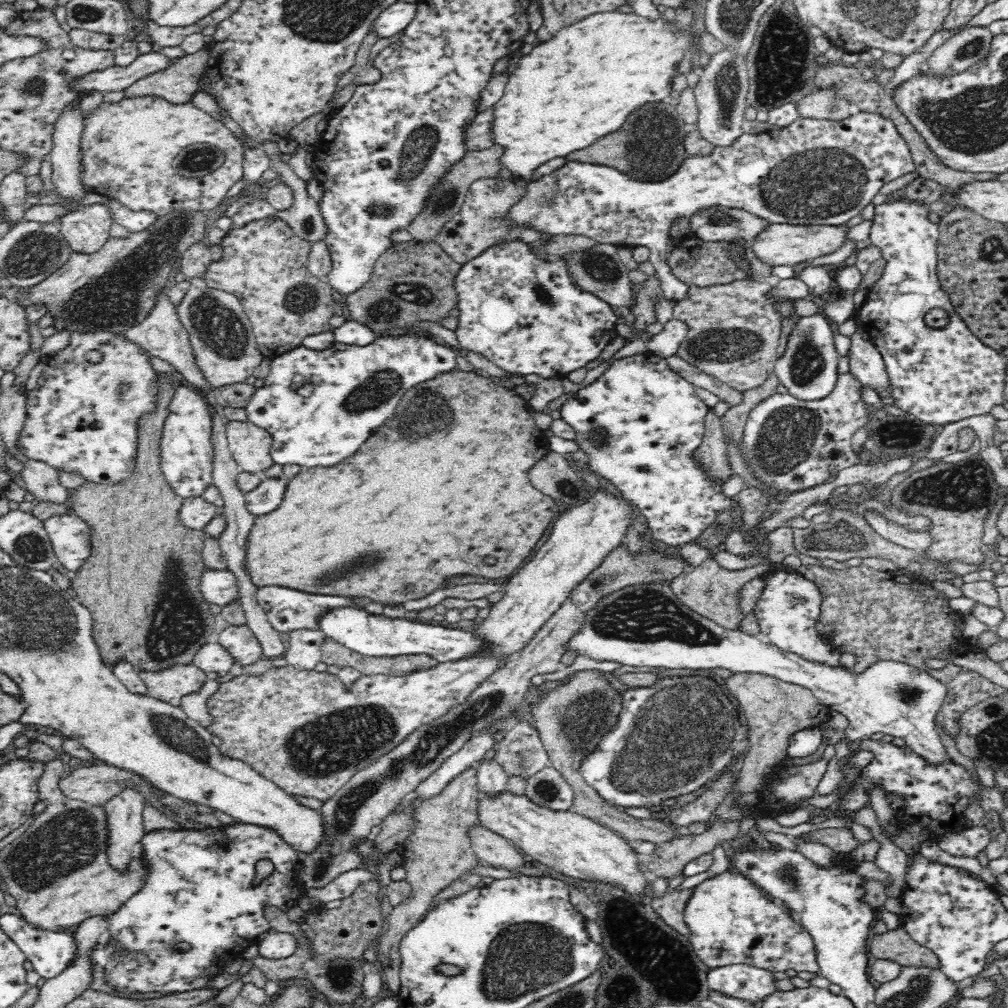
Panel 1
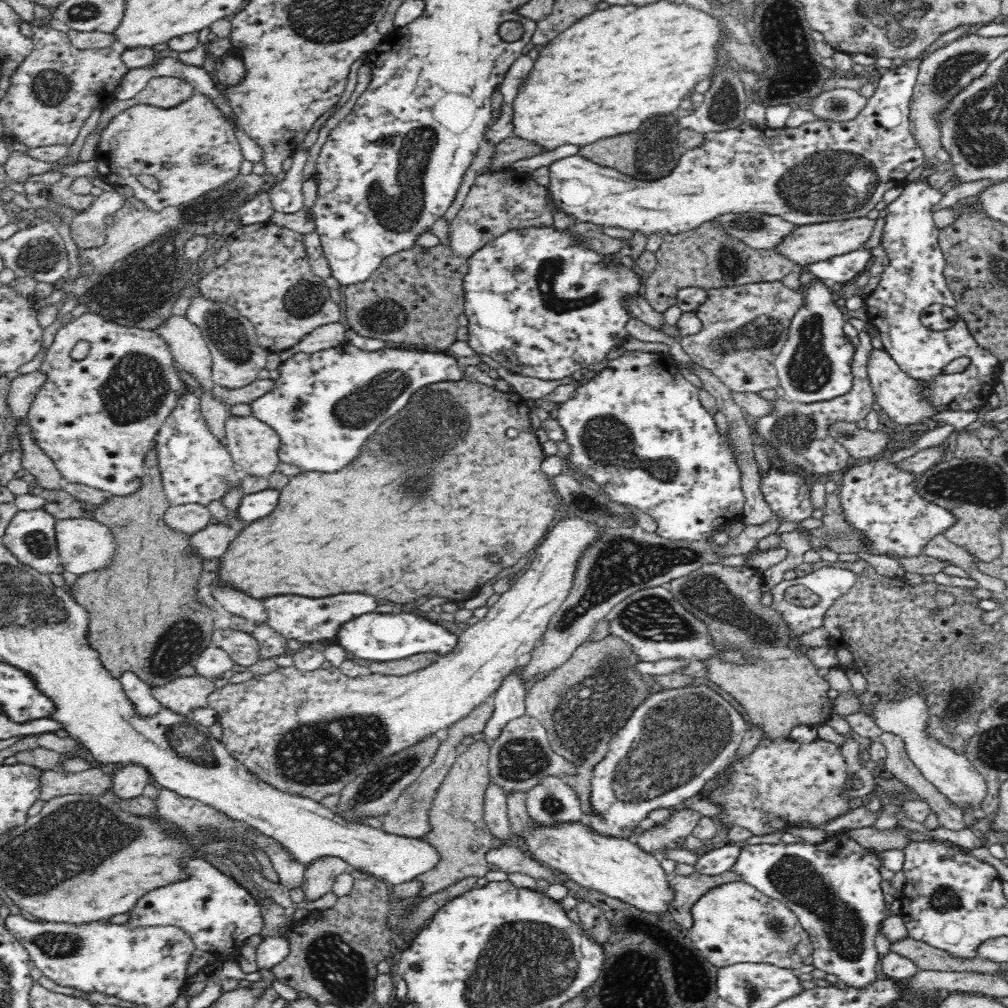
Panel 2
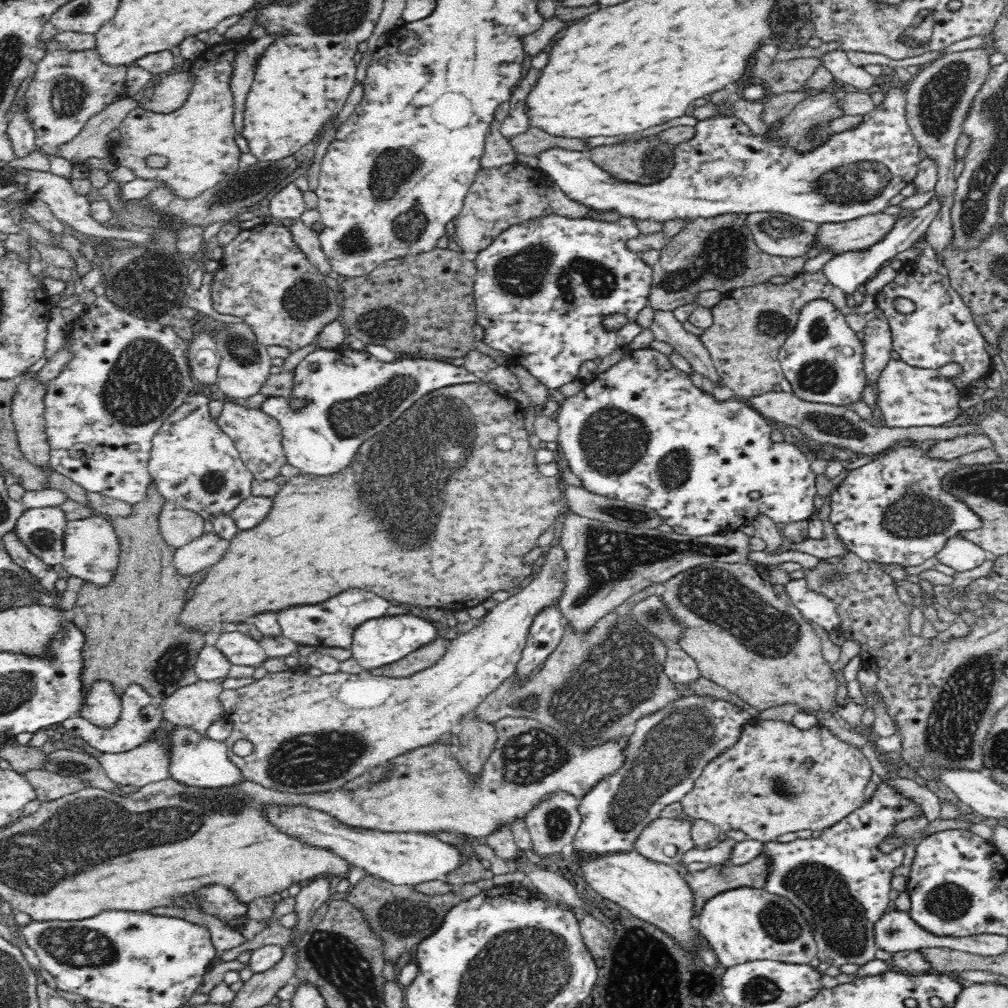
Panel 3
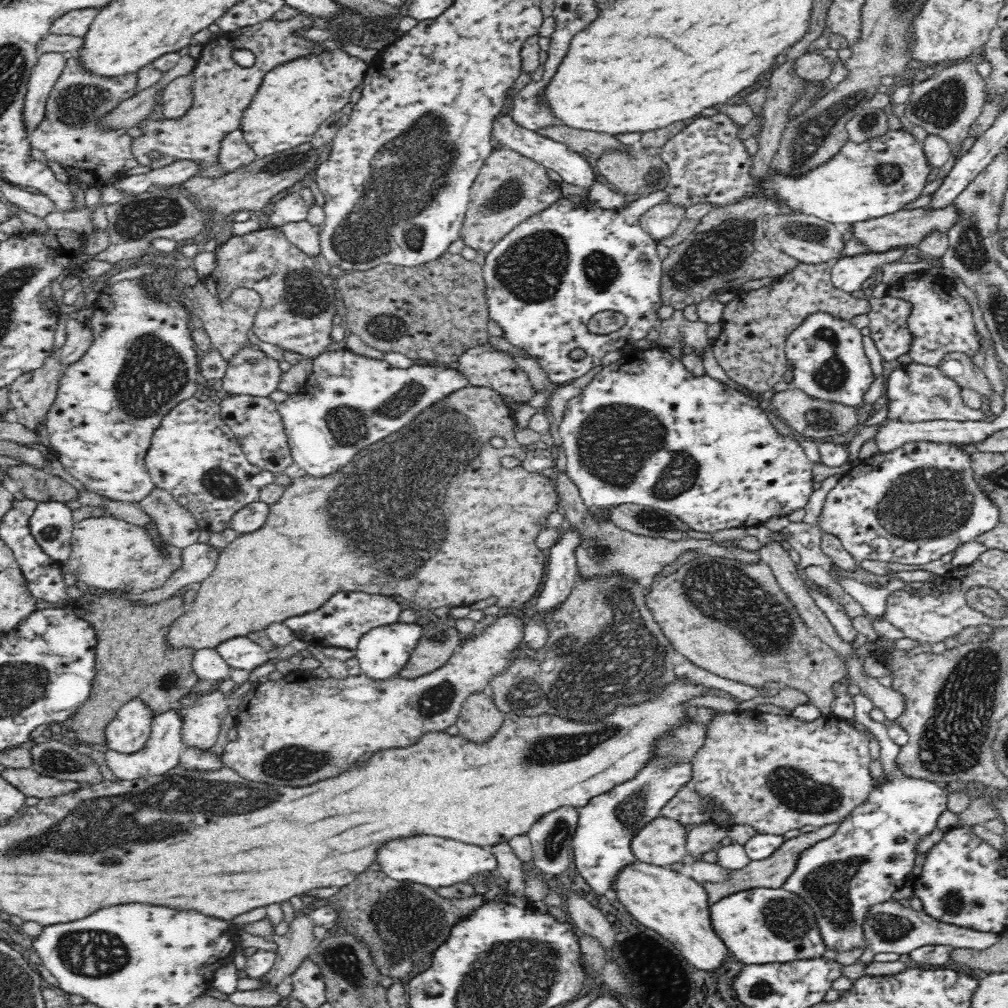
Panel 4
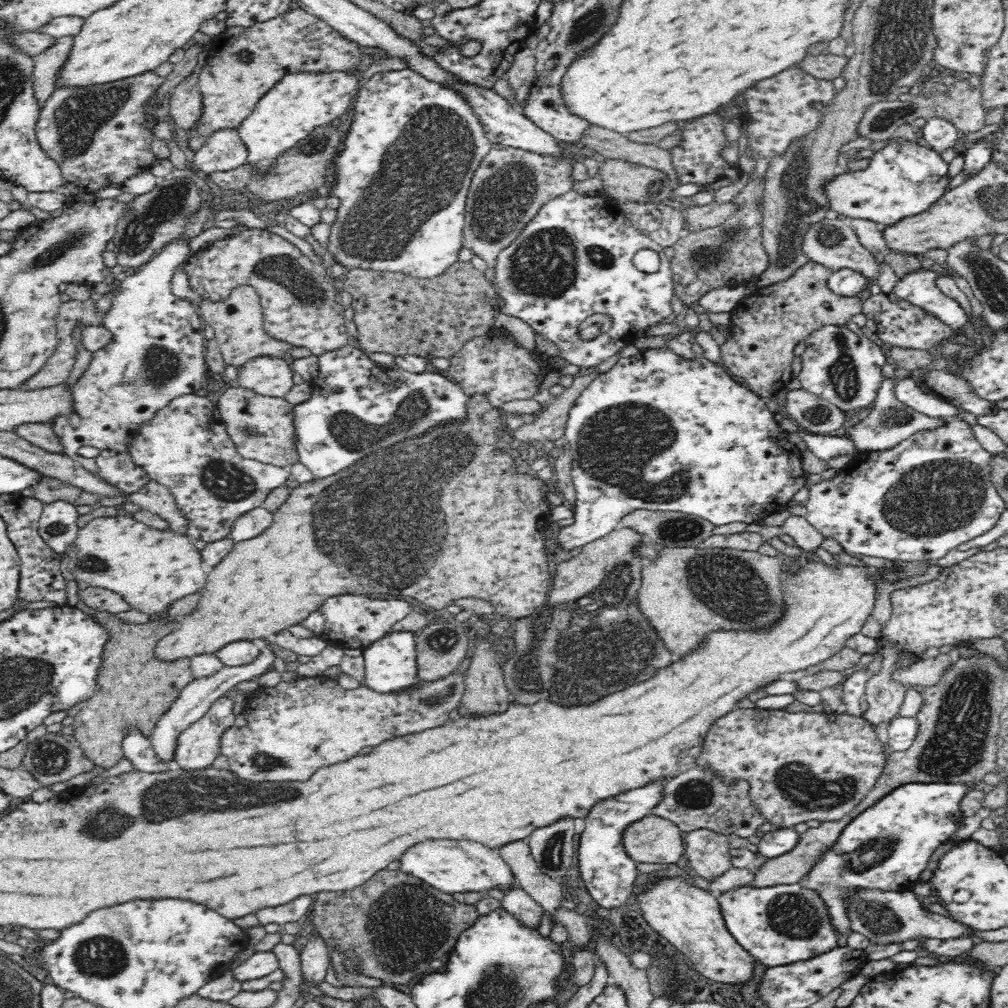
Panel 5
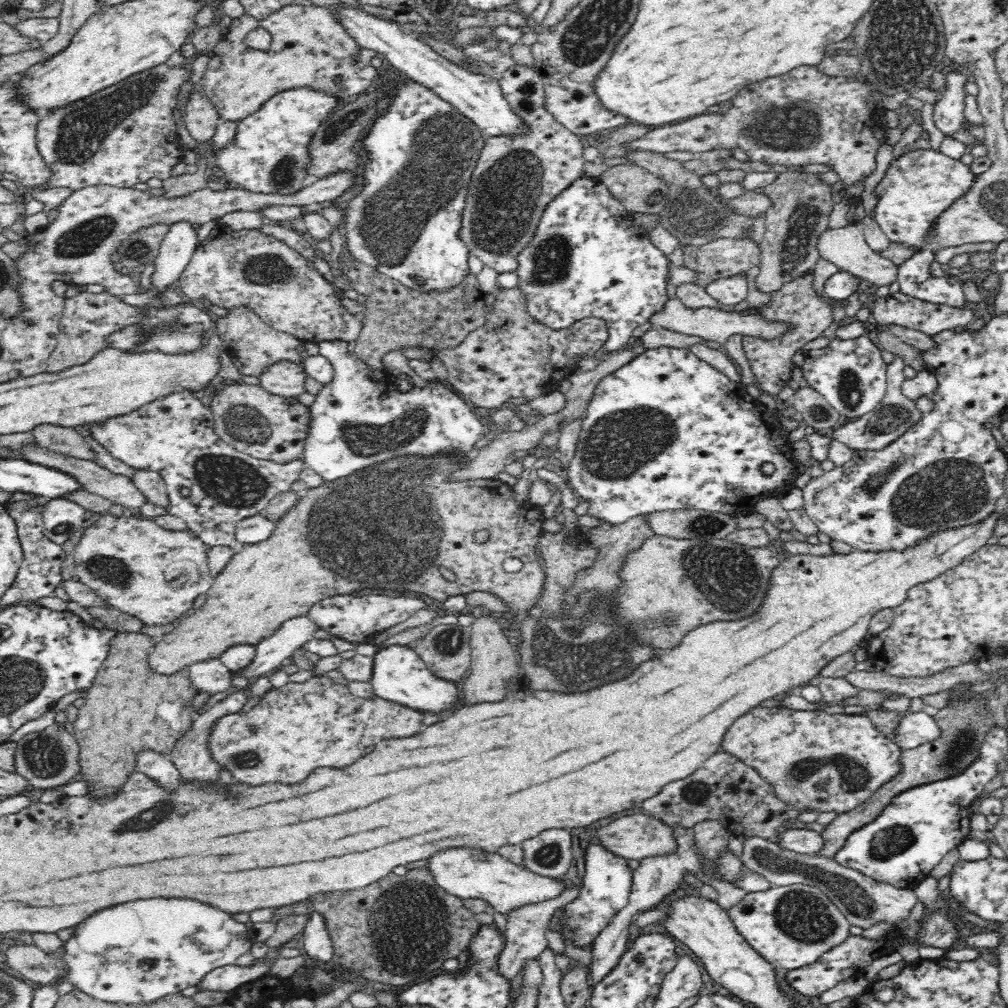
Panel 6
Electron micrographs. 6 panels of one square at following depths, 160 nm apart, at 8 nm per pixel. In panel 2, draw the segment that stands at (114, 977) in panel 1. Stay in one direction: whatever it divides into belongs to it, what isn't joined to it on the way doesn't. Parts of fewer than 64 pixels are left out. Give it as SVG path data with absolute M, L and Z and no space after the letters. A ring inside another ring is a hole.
M200 862L192 866L192 874L196 874L192 882L164 886L142 898L130 910L127 922L136 926L174 925L188 931L197 951L188 967L188 974L195 979L198 978L198 971L205 966L236 961L235 955L240 953L245 941L259 934L263 920L257 902L231 876L226 878L220 870L212 870L212 866L204 866Z

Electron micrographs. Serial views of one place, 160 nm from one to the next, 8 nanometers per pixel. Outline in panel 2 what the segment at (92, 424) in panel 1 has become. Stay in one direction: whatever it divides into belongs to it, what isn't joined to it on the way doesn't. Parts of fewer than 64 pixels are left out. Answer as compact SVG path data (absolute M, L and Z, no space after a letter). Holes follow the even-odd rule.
M86 311L79 318L69 321L65 326L59 329L54 338L54 342L50 346L46 361L40 368L41 372L49 377L48 381L36 393L35 400L30 406L28 412L28 422L32 427L32 435L36 437L38 445L44 449L44 452L50 456L56 468L61 473L64 483L75 483L92 489L102 490L113 494L113 496L130 496L134 492L141 490L143 479L146 476L145 459L146 454L155 448L155 438L159 432L159 428L164 424L170 414L179 404L179 398L186 392L186 385L180 380L180 368L175 361L175 355L172 353L171 346L167 340L163 338L158 331L145 329L144 327L136 327L132 325L124 325L118 323L114 319L106 319L104 315L94 311ZM78 342L90 342L90 352L84 360L75 361L71 358L71 352Z

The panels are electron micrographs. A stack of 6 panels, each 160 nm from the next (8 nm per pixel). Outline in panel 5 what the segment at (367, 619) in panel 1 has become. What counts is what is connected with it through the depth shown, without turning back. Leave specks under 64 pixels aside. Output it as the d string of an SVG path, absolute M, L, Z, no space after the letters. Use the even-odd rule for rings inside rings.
M410 631L388 632L382 638L365 647L362 653L365 660L365 679L362 683L380 694L390 694L411 690L421 684L418 677L415 633Z

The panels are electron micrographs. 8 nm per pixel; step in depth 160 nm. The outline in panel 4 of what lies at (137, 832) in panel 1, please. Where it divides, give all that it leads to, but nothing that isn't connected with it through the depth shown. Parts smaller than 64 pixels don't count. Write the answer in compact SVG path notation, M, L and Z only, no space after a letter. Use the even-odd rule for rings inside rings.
M178 704L172 710L167 710L152 719L151 731L146 746L142 750L138 750L134 754L124 754L117 750L109 749L105 753L107 766L116 778L124 780L161 775L167 770L177 767L180 765L180 758L184 750L186 750L185 744L181 739L182 724L184 724L184 717L180 713L180 706Z

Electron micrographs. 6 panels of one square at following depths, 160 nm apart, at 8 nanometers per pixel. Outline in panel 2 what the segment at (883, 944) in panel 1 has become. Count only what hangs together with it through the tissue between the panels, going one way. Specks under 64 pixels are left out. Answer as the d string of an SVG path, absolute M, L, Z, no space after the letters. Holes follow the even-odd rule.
M912 937L892 944L889 951L910 958L920 970L980 972L998 975L1000 968L1002 968L1002 964L997 964L977 955L968 956L968 958L953 956L947 950L930 946L924 941L914 940Z

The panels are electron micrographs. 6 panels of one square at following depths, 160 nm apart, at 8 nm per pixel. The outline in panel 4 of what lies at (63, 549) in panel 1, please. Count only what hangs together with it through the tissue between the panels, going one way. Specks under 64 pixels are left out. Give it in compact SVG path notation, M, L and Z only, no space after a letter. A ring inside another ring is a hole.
M114 516L86 518L75 522L72 532L72 552L63 564L74 574L76 580L85 582L92 590L132 590L132 592L150 592L162 588L174 572L182 568L182 550L166 539L154 539L145 527L133 525Z

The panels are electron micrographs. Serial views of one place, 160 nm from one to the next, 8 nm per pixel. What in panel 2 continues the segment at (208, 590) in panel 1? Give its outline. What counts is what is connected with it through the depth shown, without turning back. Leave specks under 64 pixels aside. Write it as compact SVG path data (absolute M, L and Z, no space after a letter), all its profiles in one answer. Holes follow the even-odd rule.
M216 581L210 587L212 596L232 615L258 625L269 625L269 614L260 600L254 600L231 588L221 588Z

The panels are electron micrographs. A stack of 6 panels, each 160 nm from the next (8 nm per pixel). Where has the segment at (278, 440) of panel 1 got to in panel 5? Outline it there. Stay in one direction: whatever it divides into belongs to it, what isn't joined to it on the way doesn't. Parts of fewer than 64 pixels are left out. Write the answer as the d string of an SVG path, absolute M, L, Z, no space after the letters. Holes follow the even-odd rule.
M342 346L336 350L324 352L319 357L320 376L311 380L312 388L309 400L295 406L296 415L292 424L298 437L299 461L308 467L316 479L329 478L341 470L352 466L354 462L386 450L398 442L420 438L436 428L446 428L454 424L468 423L467 409L471 400L460 386L440 373L426 372L411 374L398 368L382 370L369 356L354 346Z

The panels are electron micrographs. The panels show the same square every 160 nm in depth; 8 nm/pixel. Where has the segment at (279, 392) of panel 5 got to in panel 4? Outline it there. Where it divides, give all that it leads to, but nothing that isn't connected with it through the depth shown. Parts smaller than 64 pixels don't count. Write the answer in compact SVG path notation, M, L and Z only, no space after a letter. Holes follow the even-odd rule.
M246 348L229 362L225 378L222 379L223 389L232 395L247 394L255 397L270 397L272 392L276 392L280 388L283 374L279 361L268 358L260 349Z

